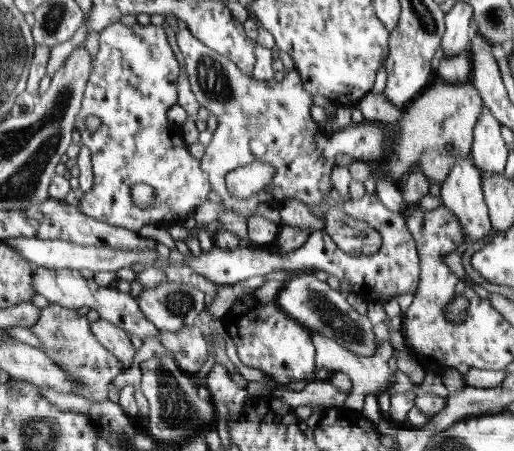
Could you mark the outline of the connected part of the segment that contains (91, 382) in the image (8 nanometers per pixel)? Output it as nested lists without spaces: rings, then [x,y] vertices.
[[[50,303],[46,308],[39,310],[40,317],[36,325],[30,327],[30,332],[44,344],[46,356],[60,366],[60,370],[68,372],[78,384],[82,385],[78,396],[84,396],[96,404],[108,400],[108,384],[112,382],[114,376],[120,374],[120,364],[118,358],[107,348],[100,344],[96,335],[90,330],[90,322],[86,316],[80,316],[78,310],[68,310],[60,304]]]

